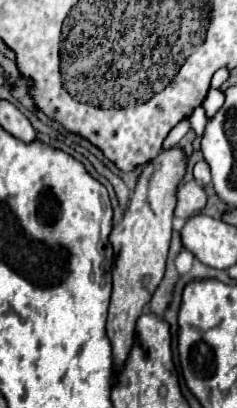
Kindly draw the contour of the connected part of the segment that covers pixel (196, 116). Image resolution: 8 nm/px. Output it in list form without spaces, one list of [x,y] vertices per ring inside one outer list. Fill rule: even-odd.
[[[198,106],[198,108],[194,110],[194,114],[190,116],[190,124],[192,124],[194,132],[196,132],[200,138],[202,138],[202,134],[204,134],[206,122],[208,122],[208,118],[206,118],[206,114],[204,114],[204,108],[202,108],[202,106]]]

